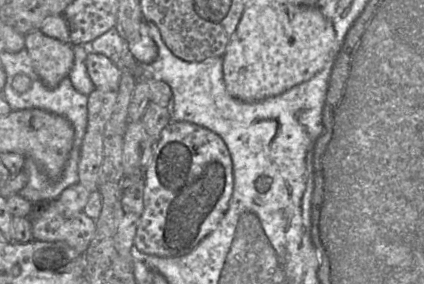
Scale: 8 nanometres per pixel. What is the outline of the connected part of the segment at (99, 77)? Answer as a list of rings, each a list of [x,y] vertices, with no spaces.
[[[90,51],[85,60],[87,73],[95,84],[96,89],[102,91],[118,91],[122,71],[105,55]]]

